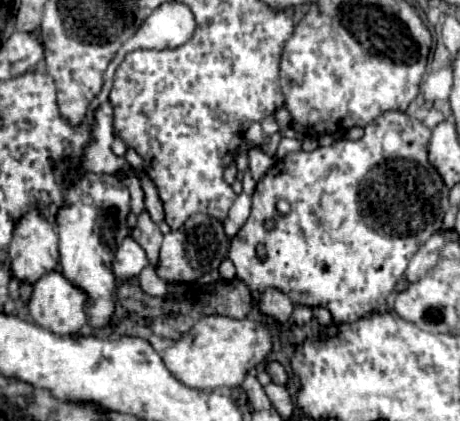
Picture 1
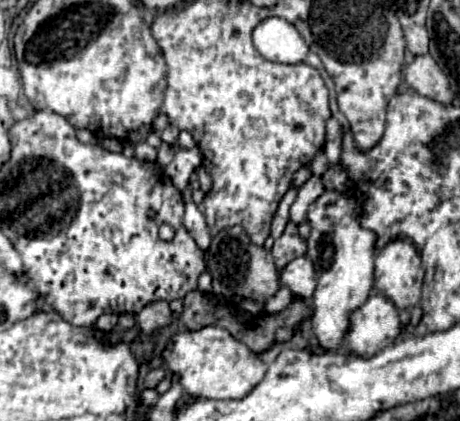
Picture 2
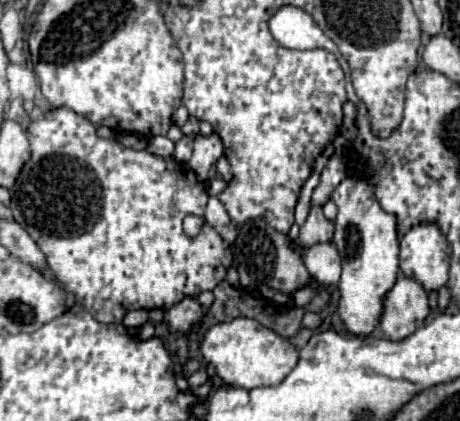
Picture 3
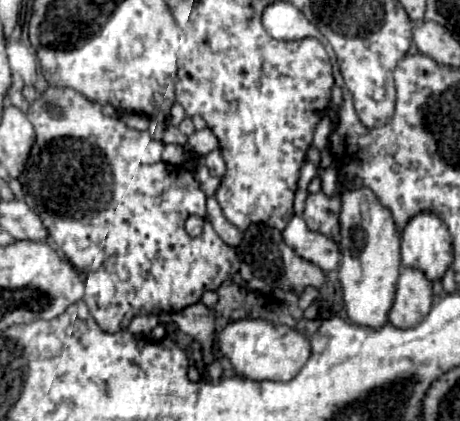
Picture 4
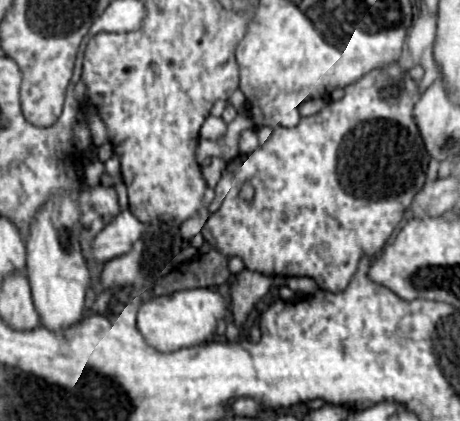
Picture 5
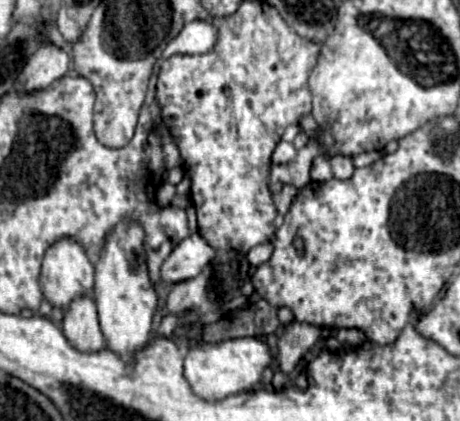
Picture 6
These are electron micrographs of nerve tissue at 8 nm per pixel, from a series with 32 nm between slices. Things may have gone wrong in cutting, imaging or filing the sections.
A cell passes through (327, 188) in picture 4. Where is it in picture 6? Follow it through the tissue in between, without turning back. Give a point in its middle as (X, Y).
(168, 193)

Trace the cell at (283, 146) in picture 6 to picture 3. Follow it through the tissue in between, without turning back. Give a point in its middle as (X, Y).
(206, 150)

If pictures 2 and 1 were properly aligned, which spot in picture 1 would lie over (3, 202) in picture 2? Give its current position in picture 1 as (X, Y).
(433, 203)

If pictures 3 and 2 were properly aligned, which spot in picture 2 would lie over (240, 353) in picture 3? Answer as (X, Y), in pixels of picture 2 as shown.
(208, 363)

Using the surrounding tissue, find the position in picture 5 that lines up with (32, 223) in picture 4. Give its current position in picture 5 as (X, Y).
(419, 203)

